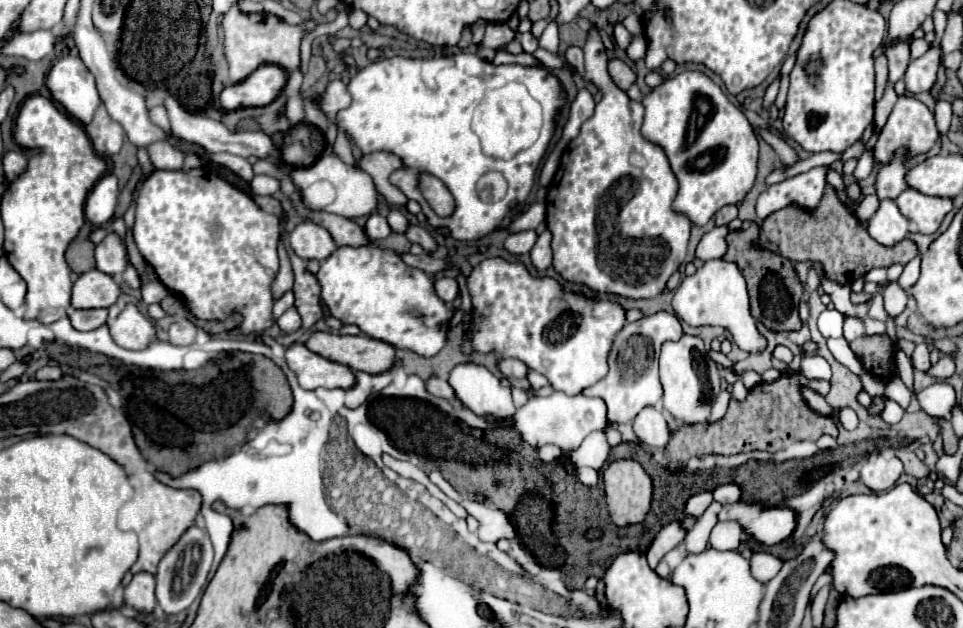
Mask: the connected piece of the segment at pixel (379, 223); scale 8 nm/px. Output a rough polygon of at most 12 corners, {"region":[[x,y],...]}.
{"region":[[372,214],[366,222],[366,234],[372,240],[386,238],[390,226],[384,216]]}

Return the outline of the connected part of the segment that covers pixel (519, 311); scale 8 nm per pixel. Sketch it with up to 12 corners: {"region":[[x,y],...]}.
{"region":[[500,256],[472,268],[472,346],[580,394],[626,308]]}

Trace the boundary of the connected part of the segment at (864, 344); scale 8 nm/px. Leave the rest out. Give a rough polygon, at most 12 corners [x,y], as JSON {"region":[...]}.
{"region":[[888,334],[862,336],[852,346],[868,374],[890,382],[896,344]]}

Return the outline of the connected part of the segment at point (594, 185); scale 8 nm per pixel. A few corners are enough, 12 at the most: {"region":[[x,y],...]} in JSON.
{"region":[[608,74],[548,186],[554,268],[624,298],[658,296],[692,224]]}

